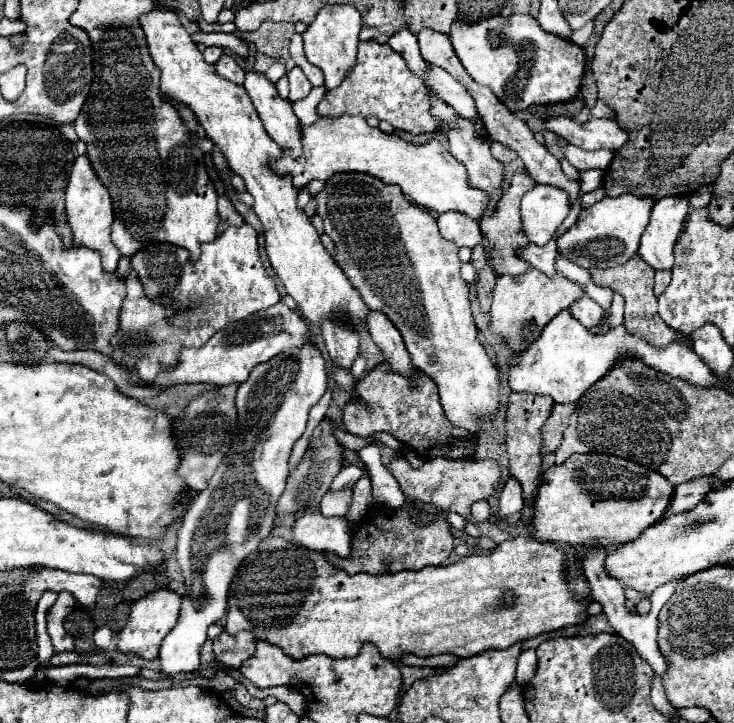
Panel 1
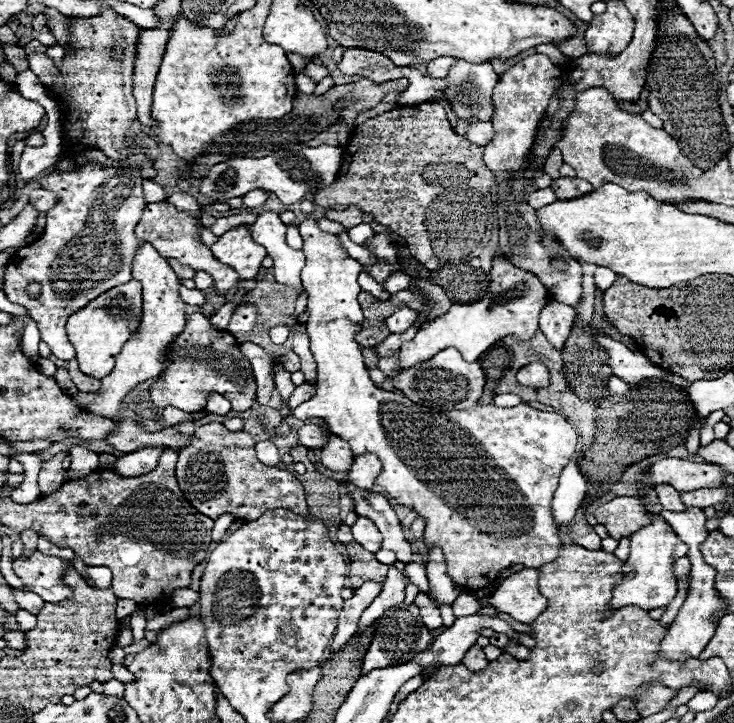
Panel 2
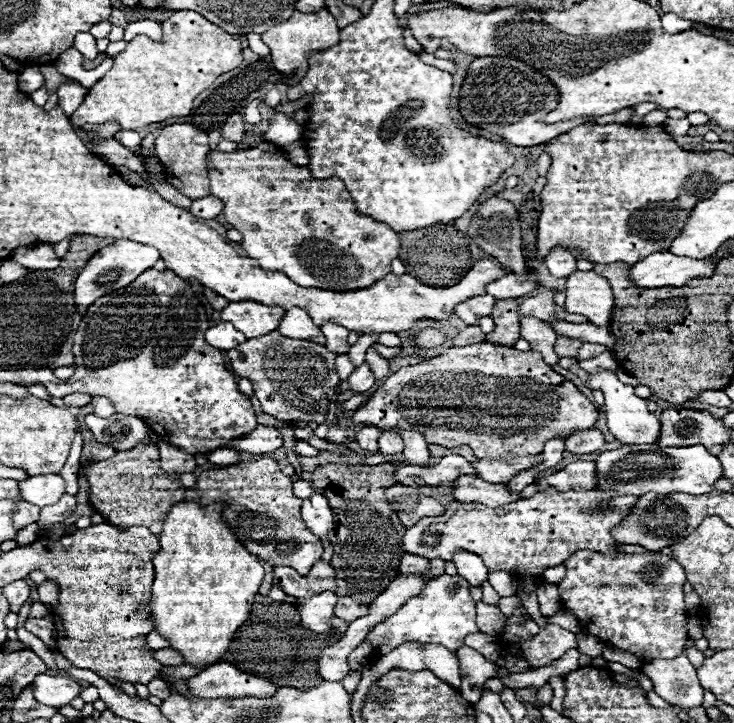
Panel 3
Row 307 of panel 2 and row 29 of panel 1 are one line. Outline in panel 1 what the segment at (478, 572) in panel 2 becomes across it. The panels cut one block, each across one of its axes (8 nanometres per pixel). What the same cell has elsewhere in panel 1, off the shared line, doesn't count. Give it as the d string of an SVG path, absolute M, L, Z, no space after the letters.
M330 4L318 12L314 22L302 34L304 52L312 64L322 68L324 78L326 78L324 80L326 90L336 88L336 84L340 84L340 80L344 80L344 72L348 72L348 68L352 68L357 57L360 28L362 28L362 20L360 20L360 12L356 8Z

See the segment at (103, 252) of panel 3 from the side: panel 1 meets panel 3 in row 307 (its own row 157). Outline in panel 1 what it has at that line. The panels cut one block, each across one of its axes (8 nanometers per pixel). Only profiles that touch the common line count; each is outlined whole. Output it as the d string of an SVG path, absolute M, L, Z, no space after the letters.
M78 156L74 160L68 188L66 188L66 212L68 212L68 222L74 232L74 244L84 244L88 248L96 248L102 254L104 260L104 270L114 272L120 260L120 252L114 248L110 240L110 230L112 230L112 220L114 220L114 210L112 210L112 200L106 190L106 186L100 182L96 170L92 168L92 162L88 156Z

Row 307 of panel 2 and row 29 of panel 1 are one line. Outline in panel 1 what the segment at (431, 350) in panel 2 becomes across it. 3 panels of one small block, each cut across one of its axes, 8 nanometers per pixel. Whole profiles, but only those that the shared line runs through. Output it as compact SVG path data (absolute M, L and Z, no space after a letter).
M512 14L508 18L494 16L478 24L454 22L450 30L450 40L454 44L454 50L462 66L474 78L474 82L488 86L510 112L518 112L518 110L524 110L528 106L538 106L538 104L568 102L578 94L582 86L582 76L584 76L584 66L586 66L584 50L572 40L564 40L560 36L554 36L542 30L538 20L528 14Z

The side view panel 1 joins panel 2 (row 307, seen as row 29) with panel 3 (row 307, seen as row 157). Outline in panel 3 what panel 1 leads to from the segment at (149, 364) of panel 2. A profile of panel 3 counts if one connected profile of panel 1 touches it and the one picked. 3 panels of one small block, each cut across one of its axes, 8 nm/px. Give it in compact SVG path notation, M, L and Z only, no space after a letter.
M242 300L242 302L230 302L220 312L220 318L232 322L240 332L246 334L246 338L256 338L276 330L284 312L286 310L280 306L266 306L260 302Z

